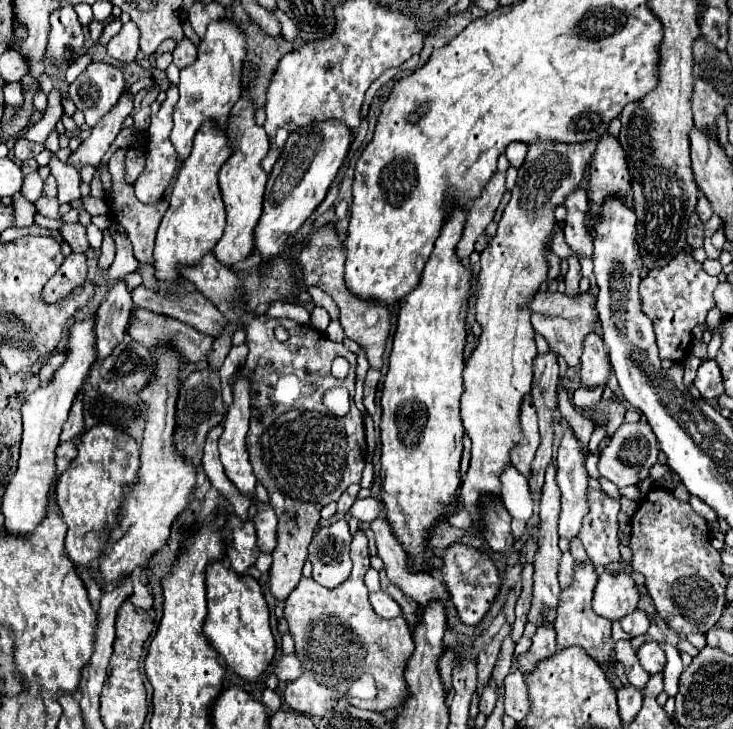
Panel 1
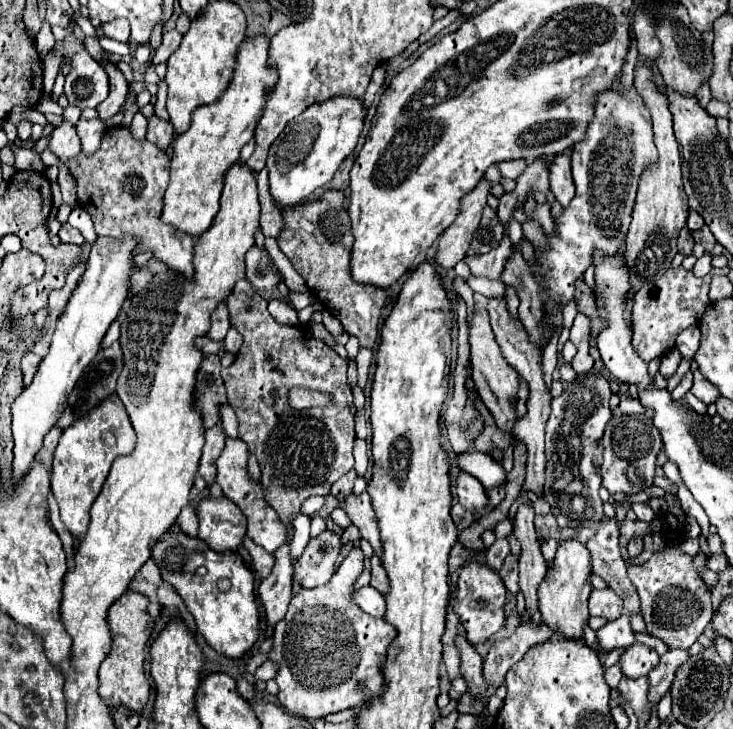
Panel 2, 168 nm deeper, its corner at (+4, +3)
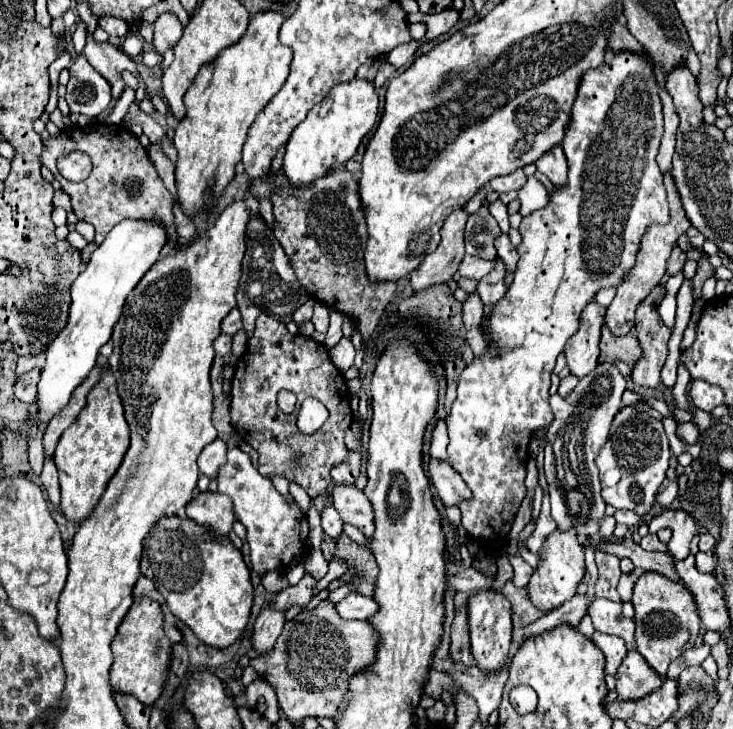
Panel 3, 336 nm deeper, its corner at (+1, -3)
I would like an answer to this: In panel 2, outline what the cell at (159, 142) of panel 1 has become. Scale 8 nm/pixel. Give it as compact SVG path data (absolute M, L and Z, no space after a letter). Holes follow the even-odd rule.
M153 114L153 116L149 118L147 140L153 142L153 144L157 144L159 150L167 152L169 146L171 146L171 142L173 142L173 126L171 126L171 122L167 122L167 120L159 118L157 114Z

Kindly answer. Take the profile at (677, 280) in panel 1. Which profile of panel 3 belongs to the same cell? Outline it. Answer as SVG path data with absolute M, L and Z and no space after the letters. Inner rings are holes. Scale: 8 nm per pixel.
M658 286L650 292L644 304L636 310L636 334L640 340L640 346L644 350L644 358L636 368L632 370L632 382L642 388L658 388L662 384L660 370L668 356L668 340L670 330L666 326L660 326L660 316L656 312L656 306L664 298L664 288Z

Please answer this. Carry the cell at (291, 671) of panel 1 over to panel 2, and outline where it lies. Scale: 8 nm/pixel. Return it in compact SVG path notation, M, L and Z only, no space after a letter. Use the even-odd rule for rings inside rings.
M267 660L265 664L261 664L259 668L257 668L257 672L255 672L255 678L257 680L269 680L269 678L275 678L275 674L277 674L277 664L275 662L271 662L271 660Z

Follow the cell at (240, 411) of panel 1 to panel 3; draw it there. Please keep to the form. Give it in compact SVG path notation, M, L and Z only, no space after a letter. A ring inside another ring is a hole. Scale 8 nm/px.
M240 448L228 452L228 462L218 470L218 492L230 496L236 520L246 528L246 542L250 546L252 568L264 576L266 572L286 572L296 556L302 556L308 540L308 516L288 494L282 496L274 484L264 478L250 462L250 456Z

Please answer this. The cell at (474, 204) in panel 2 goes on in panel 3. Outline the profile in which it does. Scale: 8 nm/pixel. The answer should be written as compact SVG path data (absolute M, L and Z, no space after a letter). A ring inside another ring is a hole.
M464 210L452 212L442 226L442 240L438 248L424 258L424 262L412 272L410 286L420 292L428 286L448 282L458 270L460 258L464 258L464 220L468 214Z

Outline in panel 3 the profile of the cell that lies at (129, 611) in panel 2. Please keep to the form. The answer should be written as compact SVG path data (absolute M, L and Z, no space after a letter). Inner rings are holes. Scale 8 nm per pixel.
M134 598L128 614L118 626L118 634L112 640L114 664L110 668L110 686L134 694L146 706L152 706L168 678L168 668L172 660L172 642L164 634L164 614L156 600L152 598Z

